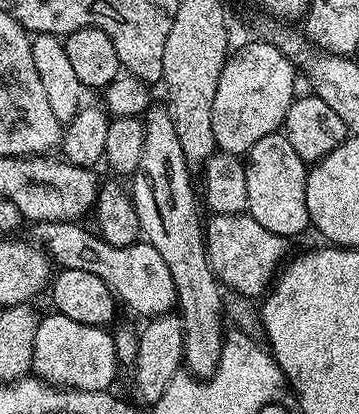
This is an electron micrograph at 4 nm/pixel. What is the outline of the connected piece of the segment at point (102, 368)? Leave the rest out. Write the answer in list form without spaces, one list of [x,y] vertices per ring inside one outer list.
[[[55,313],[41,318],[34,333],[34,357],[32,371],[46,383],[61,389],[74,391],[106,391],[116,379],[116,346],[111,330],[82,325],[82,321],[70,321],[70,317]]]

